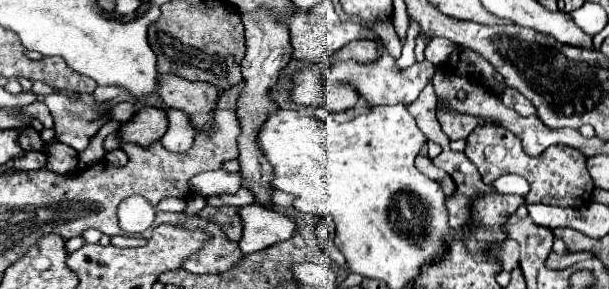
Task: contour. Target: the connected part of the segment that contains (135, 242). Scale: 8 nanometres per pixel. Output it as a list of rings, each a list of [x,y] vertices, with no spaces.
[[[112,237],[112,245],[122,248],[141,247],[146,245],[147,239],[142,237]]]

